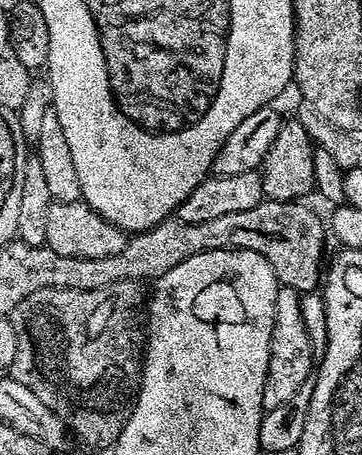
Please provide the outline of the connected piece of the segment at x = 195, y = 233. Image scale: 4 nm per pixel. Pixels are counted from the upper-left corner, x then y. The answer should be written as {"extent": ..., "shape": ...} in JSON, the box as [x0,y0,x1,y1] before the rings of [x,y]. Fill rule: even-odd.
{"extent":[177,199,327,285],"shape":[[[271,199],[263,201],[259,205],[255,205],[255,209],[242,209],[240,213],[226,213],[223,217],[215,217],[212,221],[199,221],[198,223],[183,223],[178,222],[177,226],[177,255],[184,257],[187,255],[198,255],[204,251],[254,251],[263,256],[266,261],[271,265],[271,269],[275,273],[278,284],[281,285],[302,285],[301,283],[317,283],[320,284],[323,279],[323,264],[325,259],[325,235],[327,239],[327,227],[321,219],[312,211],[309,207],[304,207],[306,204],[301,201],[290,201],[287,203],[281,203],[278,199]]]}

